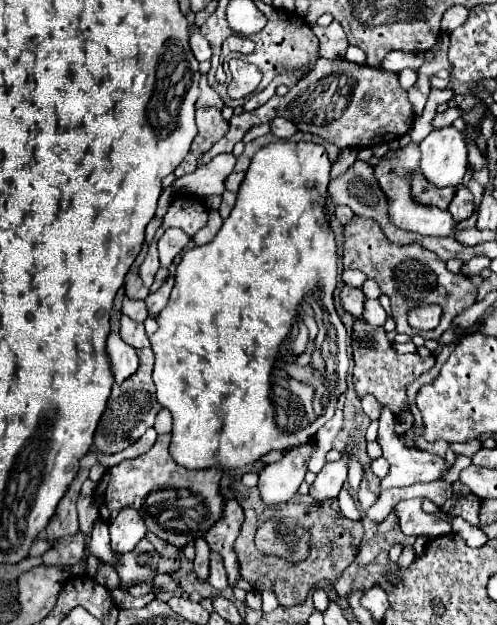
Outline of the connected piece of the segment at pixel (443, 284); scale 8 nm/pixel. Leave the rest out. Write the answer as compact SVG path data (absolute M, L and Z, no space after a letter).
M353 217L351 223L345 225L345 251L343 251L343 267L345 269L359 269L379 283L381 291L389 295L393 319L397 323L397 333L410 335L410 326L407 322L407 301L421 301L421 303L439 303L443 307L441 325L433 331L423 331L425 339L439 339L443 331L451 325L451 321L465 309L469 309L477 301L477 289L473 283L463 277L461 273L451 273L445 263L431 251L423 249L421 245L393 245L383 235L377 221L367 217Z

